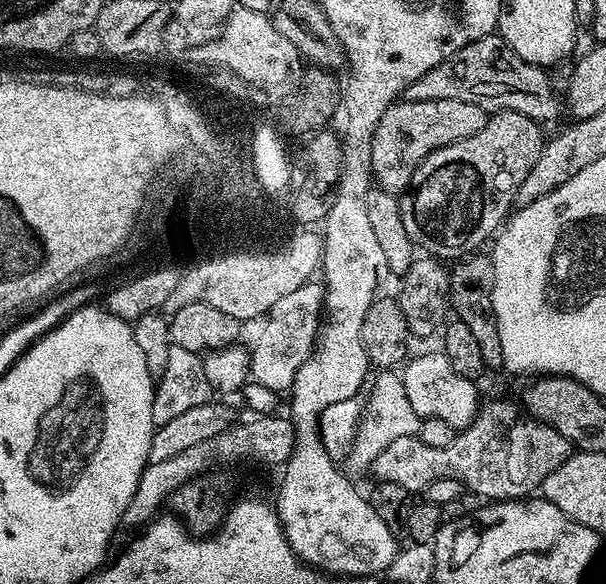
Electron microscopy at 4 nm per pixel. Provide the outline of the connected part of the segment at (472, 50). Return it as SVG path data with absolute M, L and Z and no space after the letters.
M492 34L466 43L464 49L428 69L424 77L406 88L404 95L412 101L472 101L472 105L480 105L480 109L487 113L524 113L524 117L535 123L546 125L564 107L560 95L553 89L551 76L546 75L549 74L543 68L524 61L513 49L505 46L497 34Z

